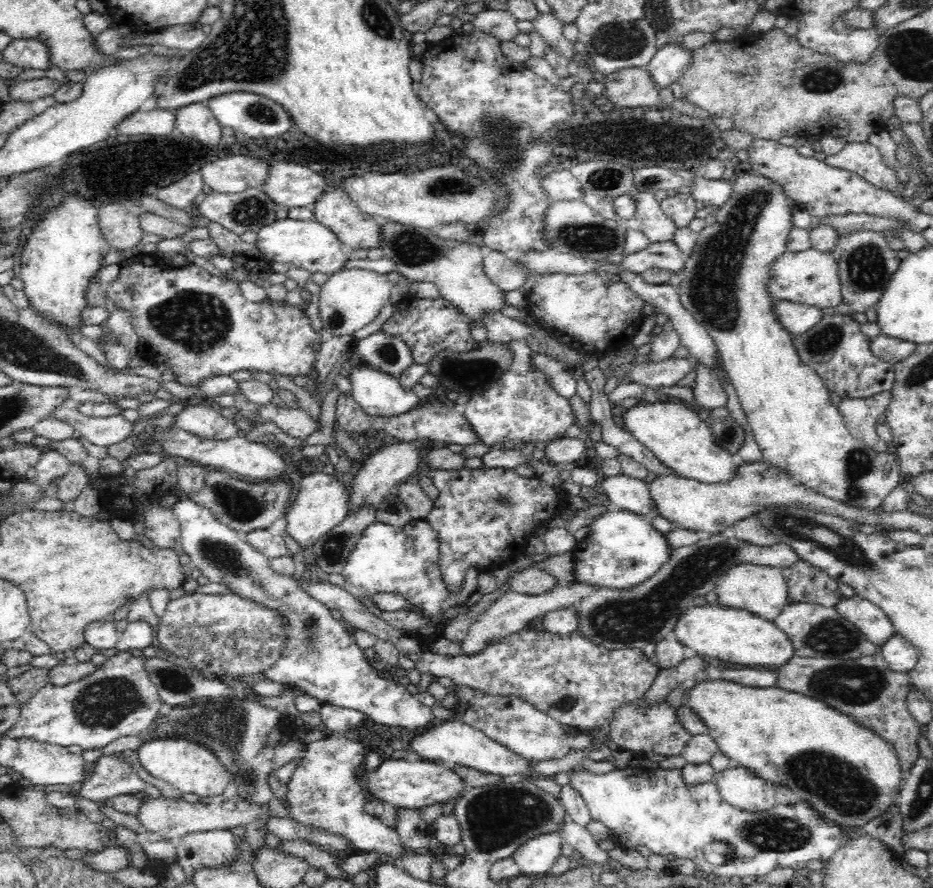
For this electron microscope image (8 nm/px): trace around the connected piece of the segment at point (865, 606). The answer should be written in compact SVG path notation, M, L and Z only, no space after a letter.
M858 596L844 597L834 607L841 616L856 625L870 642L880 648L890 636L894 636L891 619L872 602Z

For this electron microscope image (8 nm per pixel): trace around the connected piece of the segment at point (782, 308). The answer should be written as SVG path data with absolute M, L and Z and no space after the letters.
M777 300L776 311L782 327L795 336L808 332L822 320L822 309L801 302Z

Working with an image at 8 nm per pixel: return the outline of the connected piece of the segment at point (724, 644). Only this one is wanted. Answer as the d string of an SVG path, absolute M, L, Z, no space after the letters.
M721 605L692 606L680 616L674 626L676 640L693 654L730 660L742 666L784 667L796 654L793 641L770 620L763 620L747 611Z

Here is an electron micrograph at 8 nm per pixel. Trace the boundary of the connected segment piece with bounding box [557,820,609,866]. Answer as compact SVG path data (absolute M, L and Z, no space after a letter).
M569 820L564 822L557 832L562 835L564 842L573 846L577 855L585 856L589 862L605 866L609 856L606 851L600 848L598 840L592 837L592 834L586 827Z

